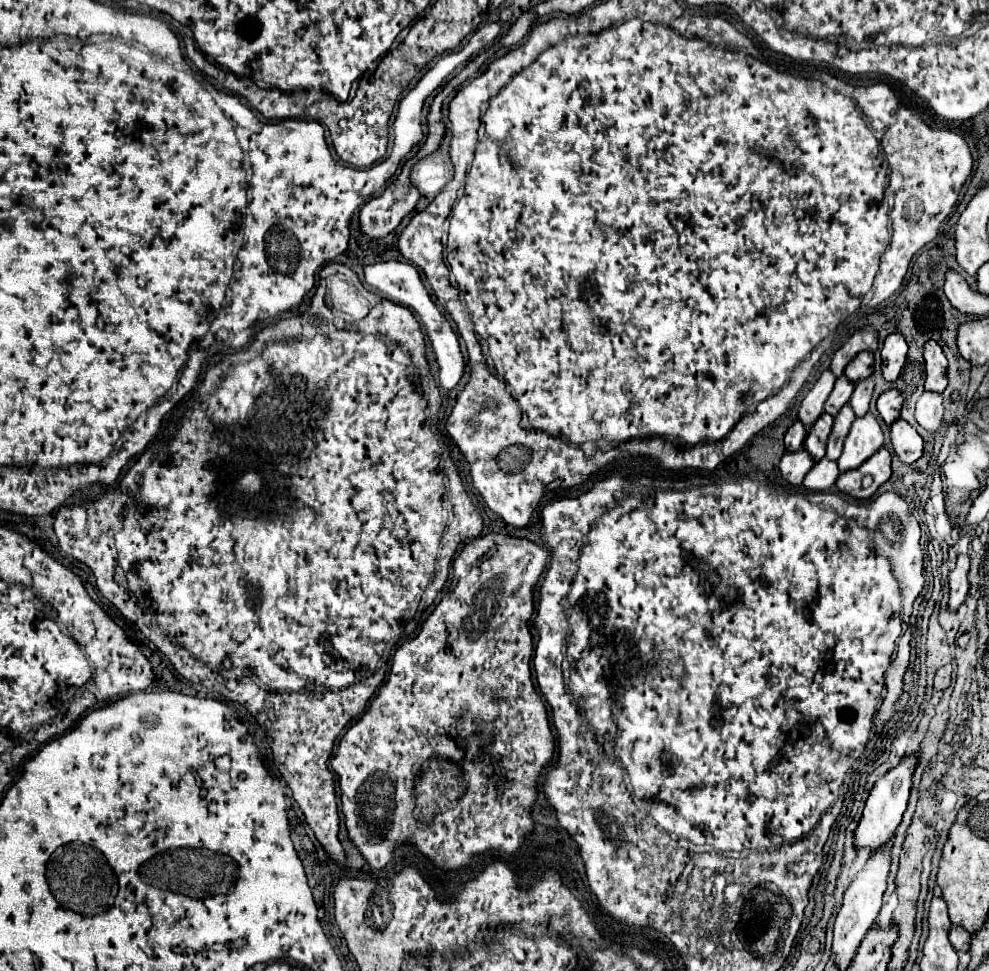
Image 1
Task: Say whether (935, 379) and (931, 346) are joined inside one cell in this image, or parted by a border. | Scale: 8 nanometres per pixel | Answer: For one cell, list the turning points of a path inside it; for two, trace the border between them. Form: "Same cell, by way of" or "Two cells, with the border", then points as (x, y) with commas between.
Same cell, by way of (931, 366)

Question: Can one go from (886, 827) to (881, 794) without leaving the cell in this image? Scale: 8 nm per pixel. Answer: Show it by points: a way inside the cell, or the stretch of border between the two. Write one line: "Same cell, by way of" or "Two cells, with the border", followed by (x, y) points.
Same cell, by way of (889, 813)

